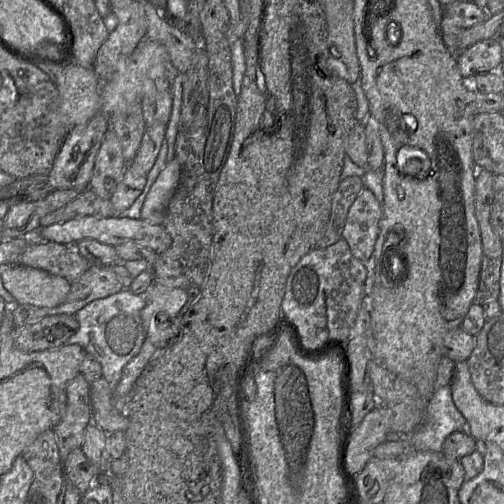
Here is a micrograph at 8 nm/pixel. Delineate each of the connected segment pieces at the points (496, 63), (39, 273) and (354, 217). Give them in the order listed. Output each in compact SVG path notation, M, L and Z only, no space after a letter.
M498 38L479 41L455 56L464 79L471 79L479 73L499 70L503 50Z
M22 265L1 268L5 289L19 304L53 308L63 303L71 283L47 271Z
M363 187L348 210L342 238L345 239L355 258L369 263L374 251L379 231L379 222L382 215L382 203L378 201L372 191Z

